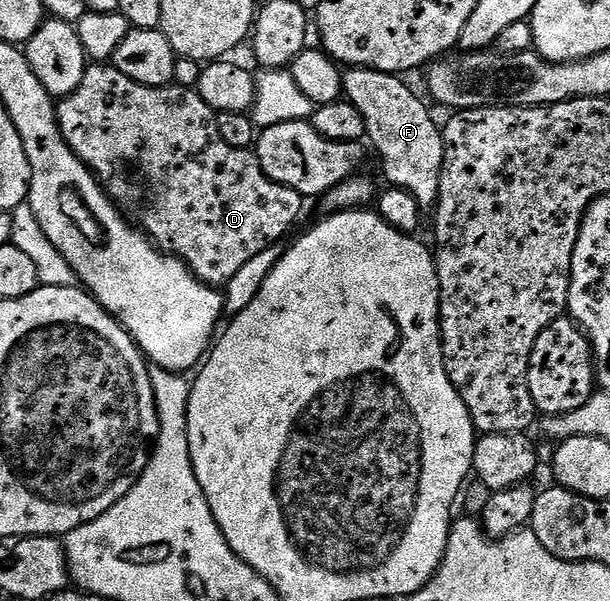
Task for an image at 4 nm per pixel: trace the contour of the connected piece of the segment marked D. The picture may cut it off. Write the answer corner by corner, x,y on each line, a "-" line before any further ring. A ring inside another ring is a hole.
95,63
88,67
77,91
73,91
70,97
62,98
57,105
59,130
65,143
95,174
108,197
119,206
119,212
124,215
130,214
134,224
146,233
162,252
184,261
200,281
212,287
223,287
229,279
233,279
233,275
237,275
237,271
241,271
241,267
245,267
245,263
249,263
249,259
253,259
253,255
261,255
261,251
265,251
270,245
282,242
282,237
298,223
299,216
303,213
305,199
297,191
266,177
263,168
259,166
258,152
229,147
229,143
221,139
221,131
217,131
215,115
215,110
209,107
209,103
205,103
205,99
201,99
201,95
195,89
185,89
182,85
174,83
161,87
142,85
131,81
129,75
121,75
119,69
107,63

